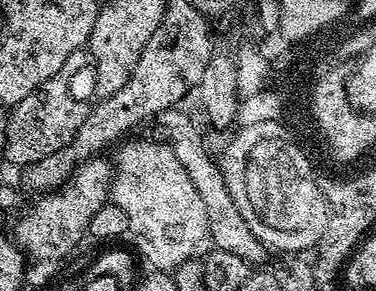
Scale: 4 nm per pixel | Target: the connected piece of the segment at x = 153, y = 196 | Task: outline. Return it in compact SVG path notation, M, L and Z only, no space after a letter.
M163 142L156 144L128 144L117 156L114 156L114 175L112 177L111 203L116 204L126 214L128 232L136 235L135 251L144 255L144 260L153 269L171 273L182 262L207 256L212 248L212 239L208 236L206 226L206 209L198 190L194 190L194 182L190 182L190 174L182 170L178 158L174 158L174 150L170 150Z

